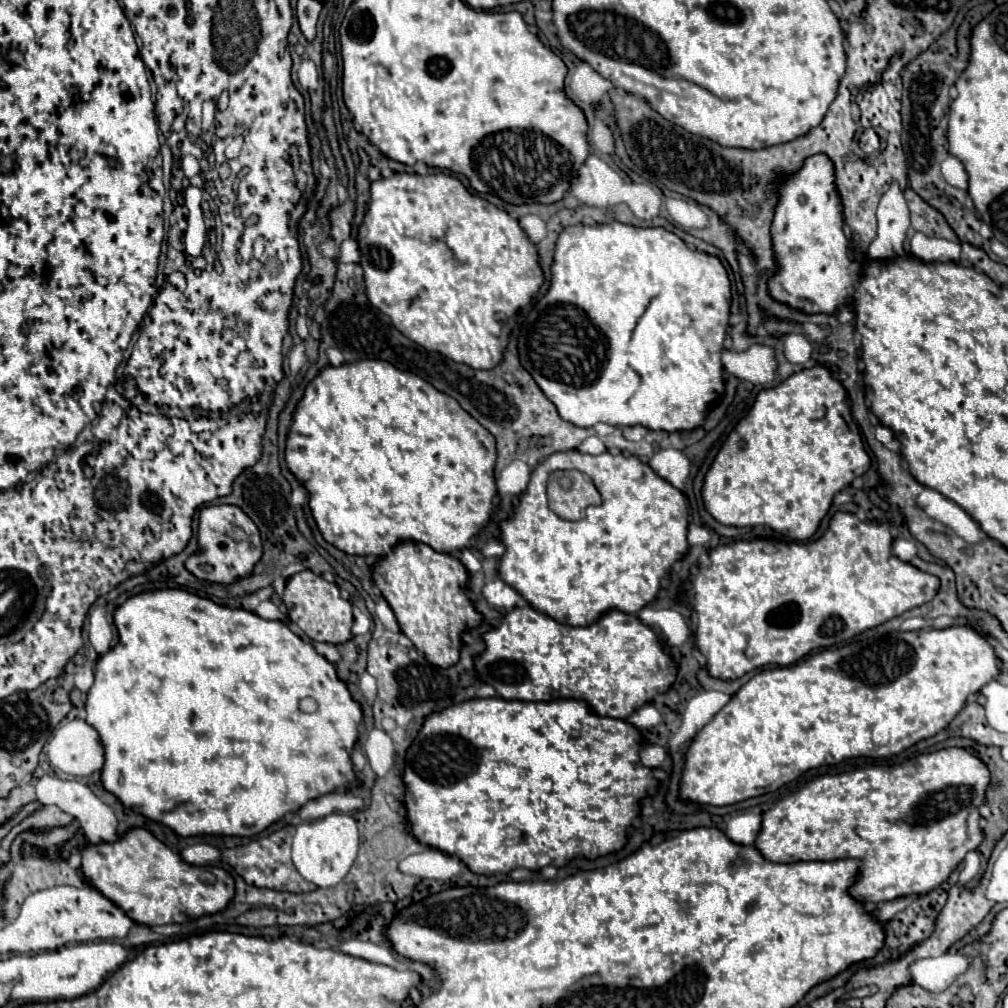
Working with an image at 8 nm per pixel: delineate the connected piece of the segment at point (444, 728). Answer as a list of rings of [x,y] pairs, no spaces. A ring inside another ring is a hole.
[[[502,697],[490,699],[470,699],[458,705],[450,705],[438,713],[432,713],[424,719],[422,729],[414,739],[414,747],[410,745],[406,751],[406,765],[404,765],[404,809],[406,809],[406,825],[410,833],[424,845],[432,849],[440,849],[452,857],[458,857],[472,873],[508,873],[512,869],[542,869],[546,865],[560,867],[564,859],[572,859],[574,855],[584,855],[588,859],[596,859],[608,853],[622,849],[626,843],[626,829],[628,817],[630,825],[636,815],[640,815],[640,799],[646,797],[650,787],[656,787],[656,779],[652,777],[652,769],[640,765],[640,747],[638,747],[640,733],[636,727],[622,719],[598,717],[590,711],[590,707],[576,699],[556,699],[556,701],[506,701]]]

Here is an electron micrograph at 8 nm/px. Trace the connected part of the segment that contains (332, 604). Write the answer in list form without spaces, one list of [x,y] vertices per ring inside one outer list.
[[[304,569],[296,575],[292,575],[284,587],[282,603],[286,605],[288,617],[292,623],[298,625],[298,629],[308,637],[310,641],[324,641],[324,643],[344,643],[352,637],[352,605],[350,601],[340,597],[340,591],[334,583],[328,583],[324,577]]]

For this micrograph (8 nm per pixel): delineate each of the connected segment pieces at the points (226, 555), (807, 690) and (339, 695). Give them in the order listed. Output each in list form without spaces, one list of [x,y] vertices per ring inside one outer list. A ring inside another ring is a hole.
[[[210,505],[200,511],[200,523],[198,523],[198,553],[190,555],[186,561],[186,569],[196,575],[198,579],[212,581],[212,583],[232,583],[240,577],[246,577],[252,573],[254,565],[262,557],[262,541],[256,525],[252,519],[234,505]],[[240,527],[246,537],[238,543],[234,543],[226,533]]]
[[[954,625],[954,627],[942,629],[942,631],[918,631],[918,633],[896,631],[896,633],[888,633],[888,635],[880,637],[880,639],[866,639],[866,641],[854,639],[842,647],[808,655],[806,659],[802,659],[794,665],[760,671],[732,695],[732,699],[714,715],[714,719],[708,725],[704,725],[692,737],[686,757],[684,757],[684,771],[682,771],[682,779],[680,779],[680,799],[700,803],[700,805],[716,805],[716,807],[732,805],[732,803],[738,803],[738,801],[744,801],[744,799],[750,799],[756,795],[764,795],[768,791],[776,791],[782,785],[798,779],[808,769],[816,769],[822,765],[836,765],[836,763],[840,763],[844,759],[852,759],[852,757],[896,755],[896,753],[906,751],[908,747],[916,745],[918,741],[934,737],[938,731],[942,731],[964,707],[966,697],[970,693],[978,693],[988,681],[998,679],[998,673],[1000,673],[1000,659],[996,657],[986,635],[980,633],[978,629],[972,629],[966,625]]]
[[[156,589],[142,591],[138,595],[128,597],[114,611],[114,625],[118,629],[118,643],[110,647],[108,653],[98,657],[94,669],[94,683],[86,693],[84,709],[86,723],[92,725],[100,741],[104,745],[104,767],[102,767],[102,785],[106,791],[118,797],[118,801],[132,809],[134,813],[146,815],[152,821],[158,821],[178,835],[236,835],[236,837],[254,837],[274,821],[278,821],[284,813],[296,811],[308,801],[332,793],[344,791],[346,785],[358,785],[358,777],[352,769],[350,751],[358,739],[358,725],[362,723],[362,709],[350,697],[346,685],[338,679],[336,667],[326,661],[312,643],[304,643],[302,637],[292,633],[282,621],[260,619],[256,613],[244,609],[220,607],[206,597],[198,597],[184,589]],[[304,697],[312,697],[318,703],[314,713],[302,713],[298,709],[298,701]]]

